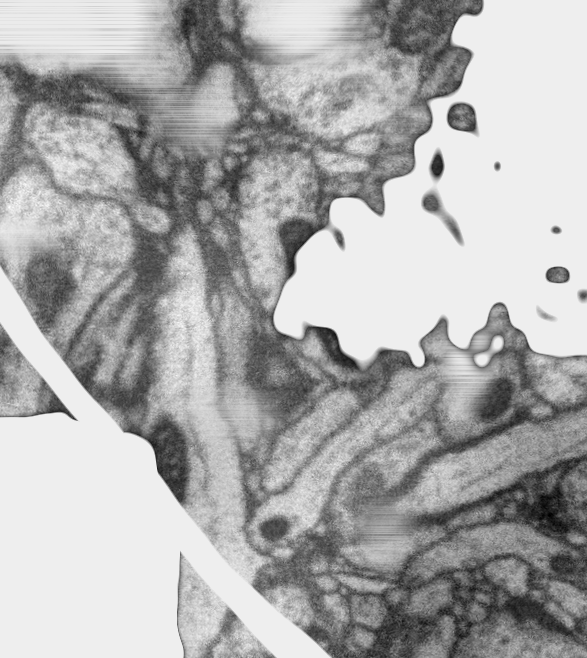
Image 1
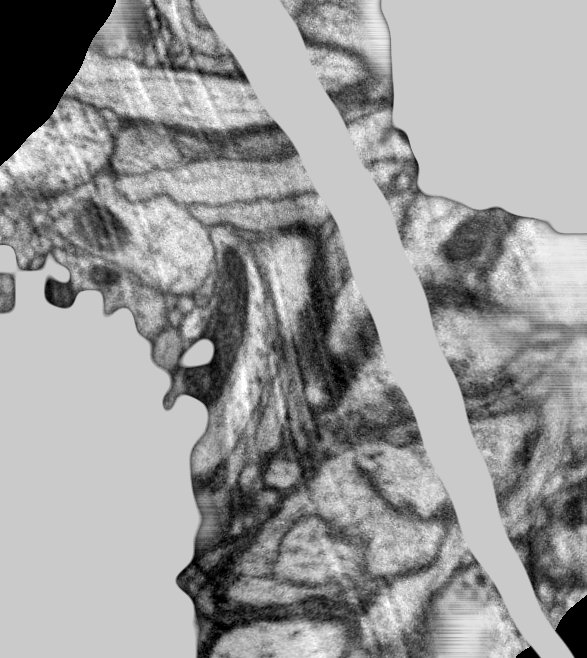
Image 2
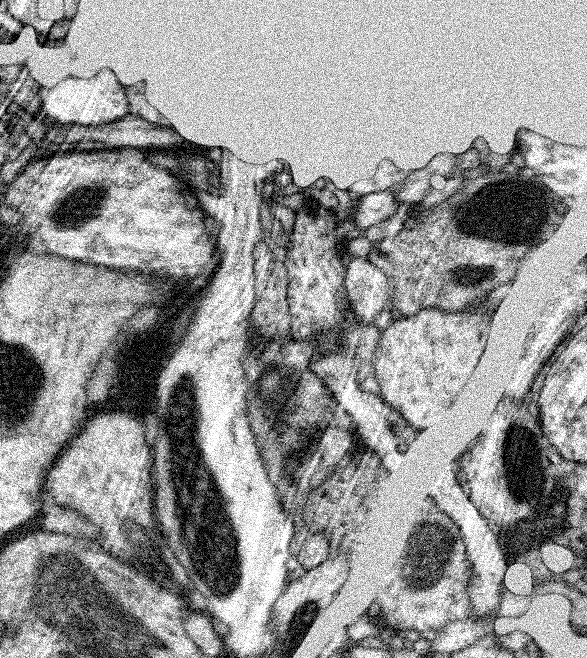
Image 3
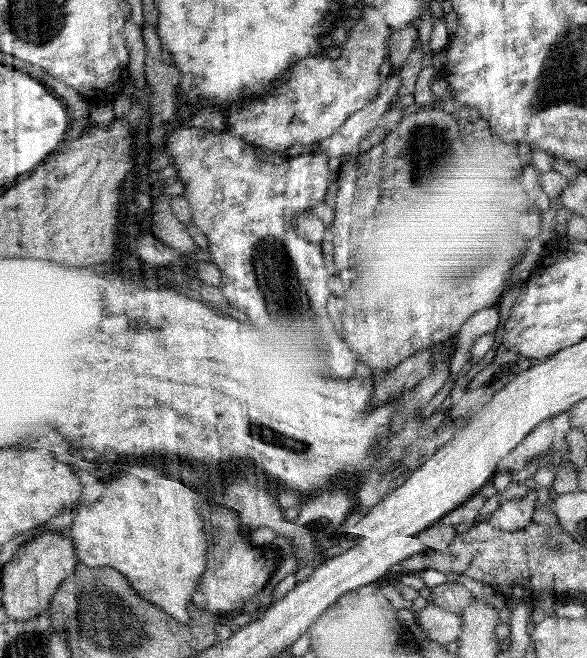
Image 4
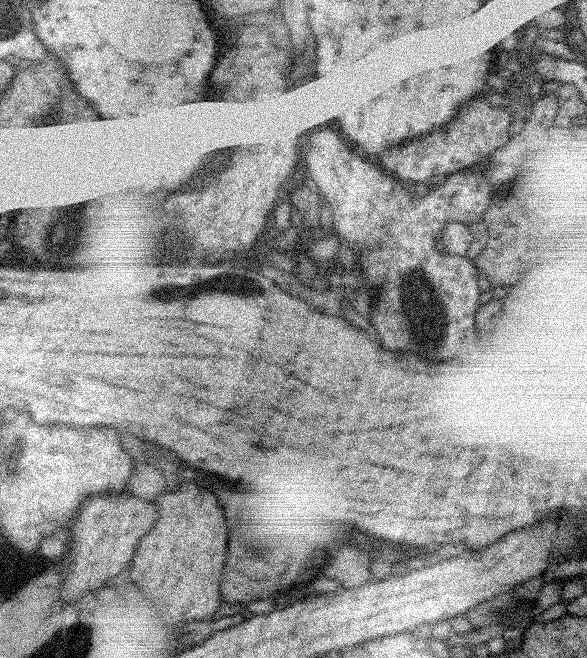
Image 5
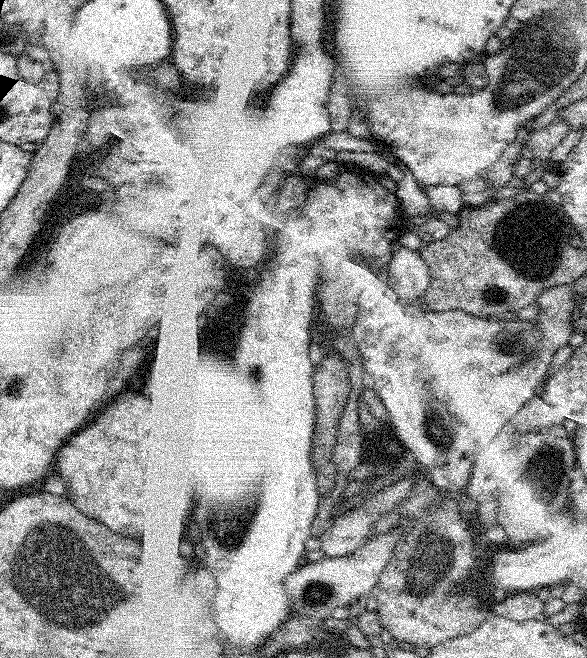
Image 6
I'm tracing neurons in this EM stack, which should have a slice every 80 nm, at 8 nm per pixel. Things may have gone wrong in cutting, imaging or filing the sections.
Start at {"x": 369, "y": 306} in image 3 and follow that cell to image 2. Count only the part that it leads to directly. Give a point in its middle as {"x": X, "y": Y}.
{"x": 165, "y": 354}

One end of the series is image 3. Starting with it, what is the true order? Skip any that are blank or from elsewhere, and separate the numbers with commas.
3, 6, 1, 2, 4, 5

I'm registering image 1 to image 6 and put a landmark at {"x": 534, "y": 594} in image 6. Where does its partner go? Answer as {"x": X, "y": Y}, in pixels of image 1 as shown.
{"x": 489, "y": 494}

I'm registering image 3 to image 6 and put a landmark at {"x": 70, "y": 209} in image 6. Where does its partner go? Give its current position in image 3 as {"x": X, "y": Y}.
{"x": 10, "y": 241}

